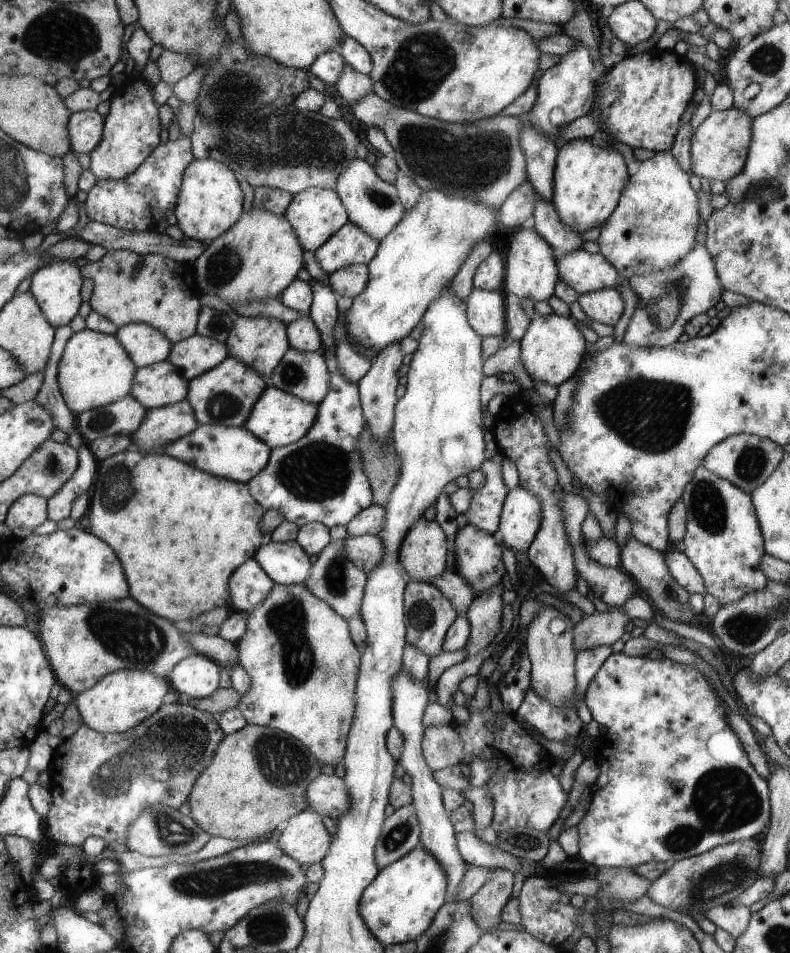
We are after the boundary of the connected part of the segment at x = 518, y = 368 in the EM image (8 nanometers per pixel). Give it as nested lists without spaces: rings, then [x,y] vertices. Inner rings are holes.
[[[513,340],[511,344],[507,346],[499,347],[497,352],[494,352],[483,361],[481,366],[481,374],[484,377],[495,374],[511,374],[514,378],[513,389],[516,392],[524,392],[532,389],[532,382],[529,376],[525,374],[525,368],[523,368],[523,360],[520,356],[520,344],[519,340]]]

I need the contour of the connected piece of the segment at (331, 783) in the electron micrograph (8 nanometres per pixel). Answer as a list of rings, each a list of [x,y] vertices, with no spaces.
[[[319,774],[310,782],[306,790],[306,802],[308,809],[317,811],[321,816],[328,816],[333,821],[336,821],[343,812],[347,812],[347,808],[351,806],[345,782],[341,775],[335,774]]]

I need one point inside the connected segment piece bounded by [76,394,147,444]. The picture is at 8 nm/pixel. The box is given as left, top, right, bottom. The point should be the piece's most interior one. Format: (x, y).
(125, 416)

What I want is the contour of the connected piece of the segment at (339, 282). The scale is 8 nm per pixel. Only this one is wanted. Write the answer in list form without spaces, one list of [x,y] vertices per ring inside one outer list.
[[[368,264],[344,266],[327,278],[331,288],[339,296],[357,297],[366,289],[369,280]]]

